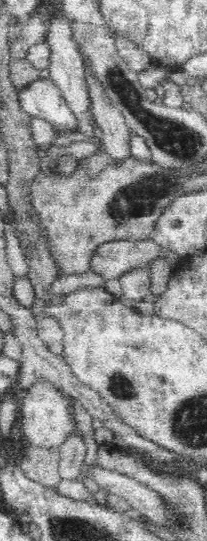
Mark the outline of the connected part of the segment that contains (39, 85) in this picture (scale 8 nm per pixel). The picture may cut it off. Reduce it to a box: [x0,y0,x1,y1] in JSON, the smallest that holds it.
[20,79,77,129]

